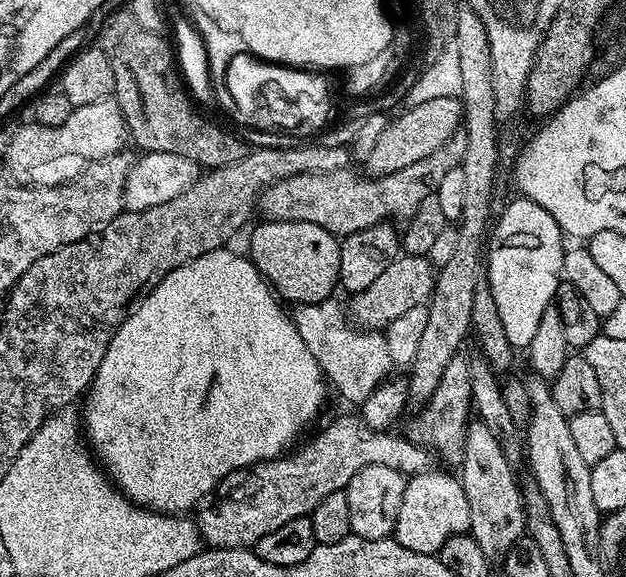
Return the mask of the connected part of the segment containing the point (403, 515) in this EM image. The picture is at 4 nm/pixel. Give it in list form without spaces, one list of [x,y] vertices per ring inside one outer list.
[[[429,469],[420,471],[408,479],[402,495],[402,509],[398,509],[398,521],[394,538],[406,549],[423,555],[436,555],[450,537],[465,534],[471,528],[470,501],[464,485],[455,474]]]

